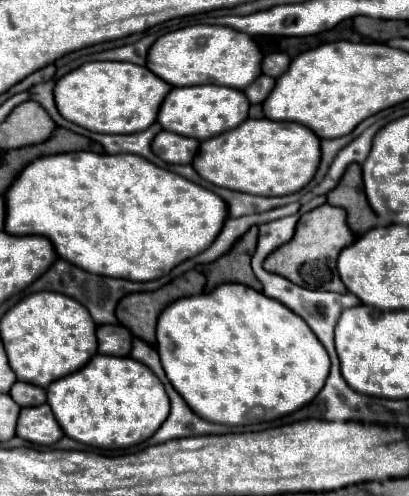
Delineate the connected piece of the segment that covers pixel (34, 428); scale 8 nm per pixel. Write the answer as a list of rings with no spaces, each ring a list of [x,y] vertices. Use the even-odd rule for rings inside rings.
[[[38,405],[38,407],[22,407],[18,417],[16,435],[38,445],[52,445],[58,439],[64,437],[64,431],[60,429],[58,421],[52,417],[50,405]]]

